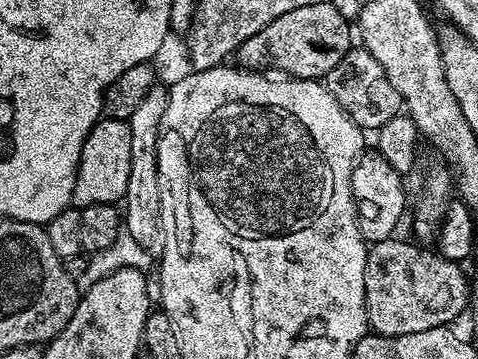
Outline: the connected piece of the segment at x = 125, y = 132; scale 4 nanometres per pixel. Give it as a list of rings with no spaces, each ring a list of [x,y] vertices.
[[[108,116],[100,119],[84,140],[73,190],[74,203],[80,207],[91,203],[118,203],[126,192],[130,170],[131,132],[128,121]]]

